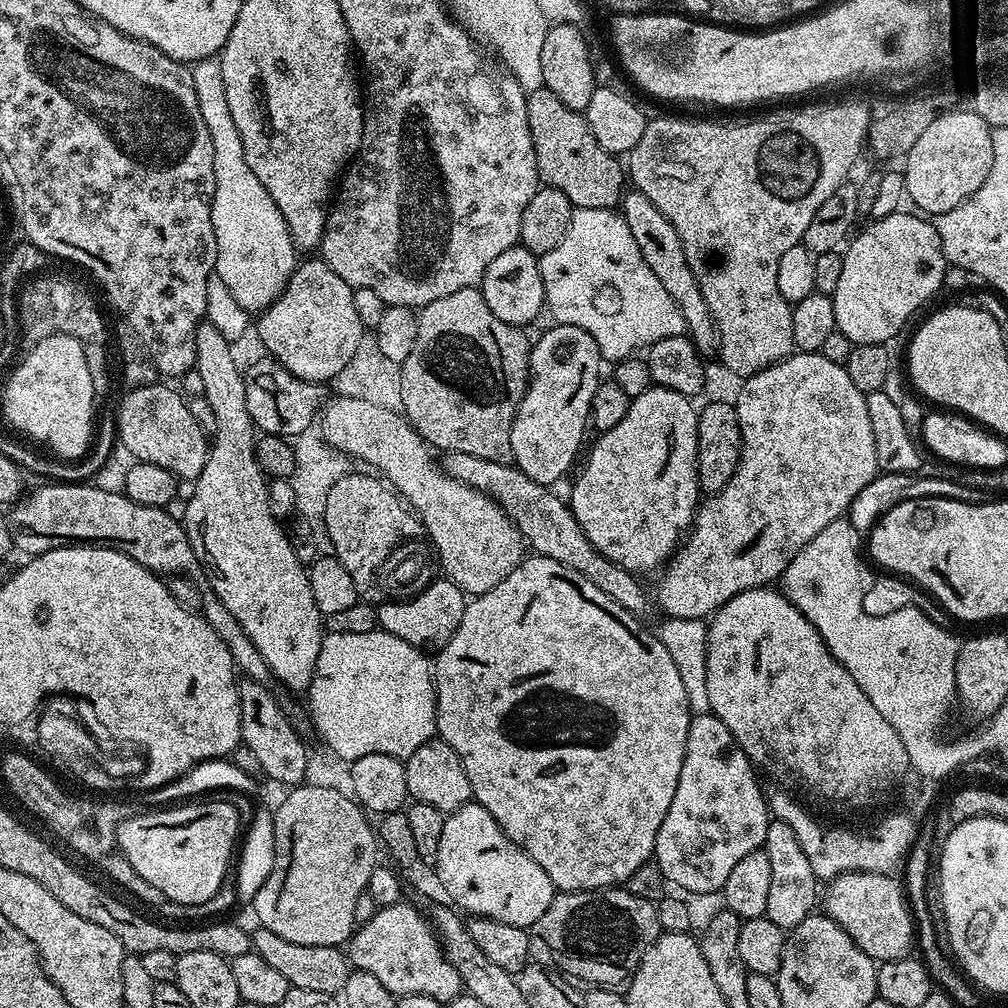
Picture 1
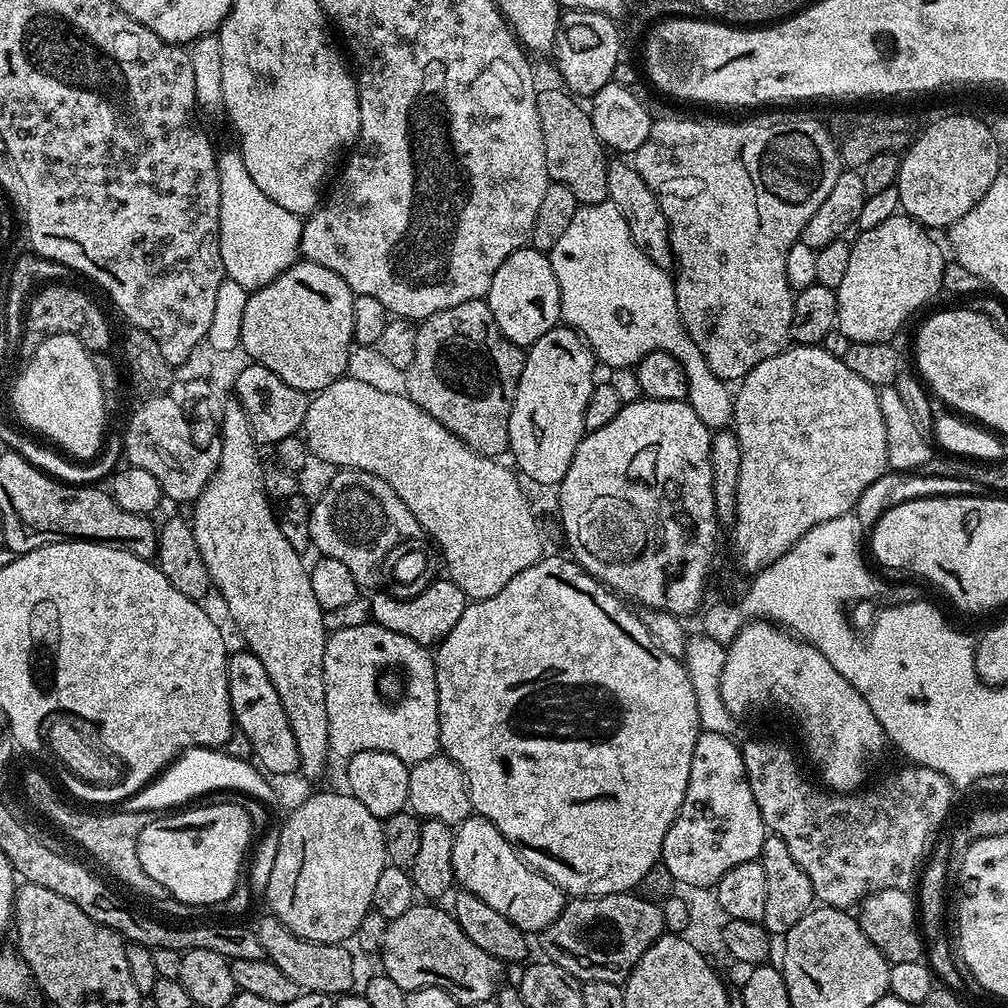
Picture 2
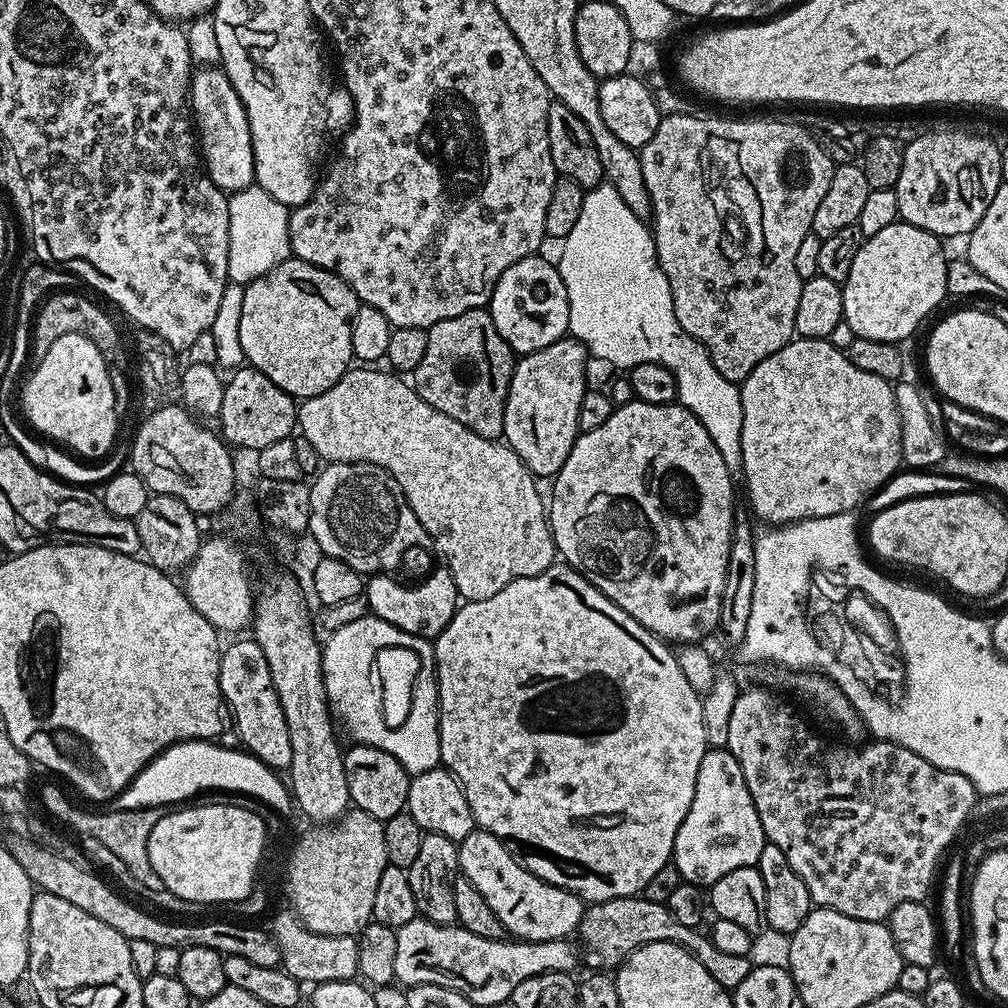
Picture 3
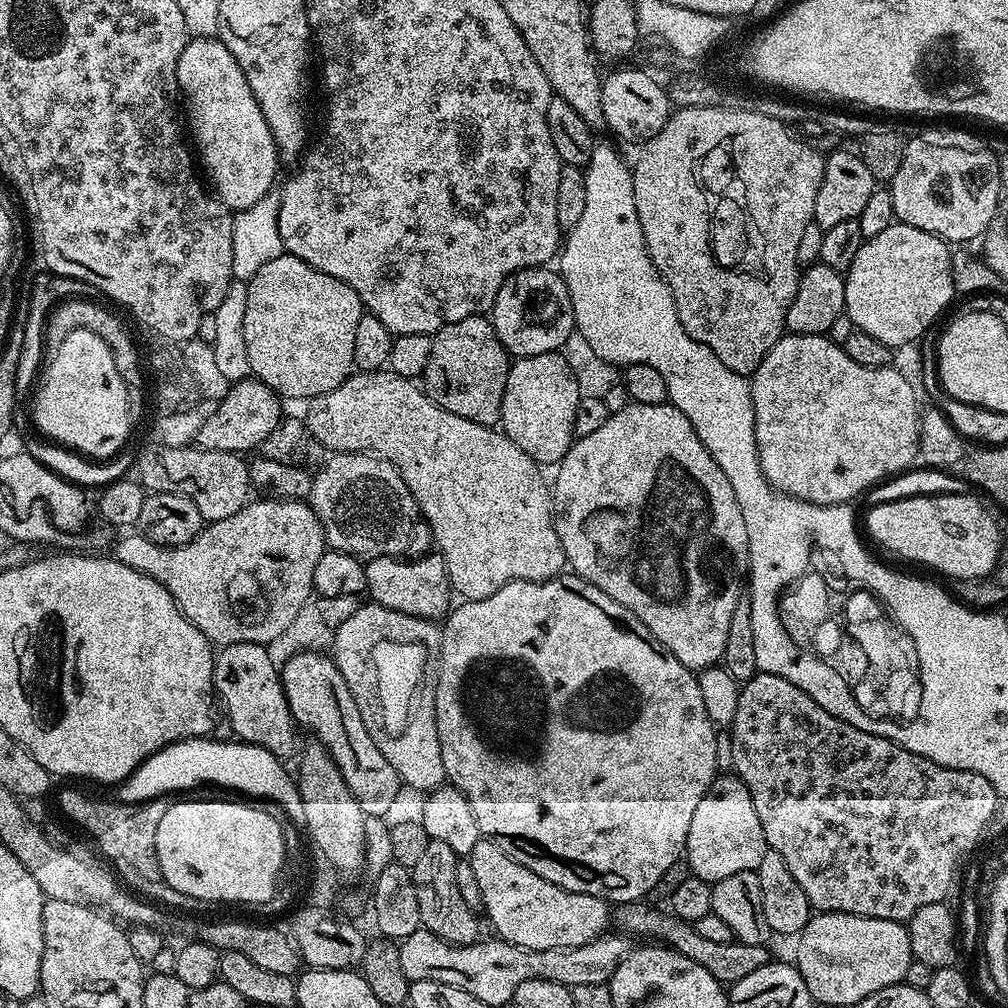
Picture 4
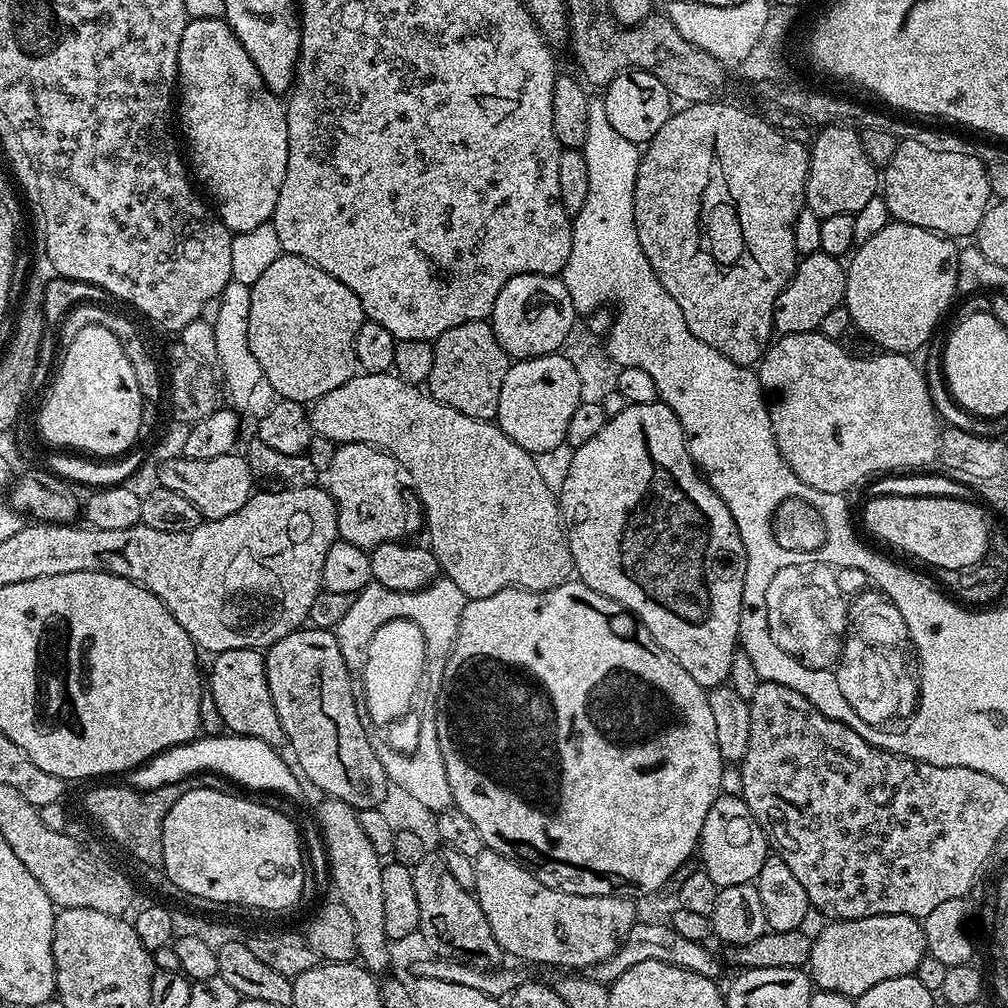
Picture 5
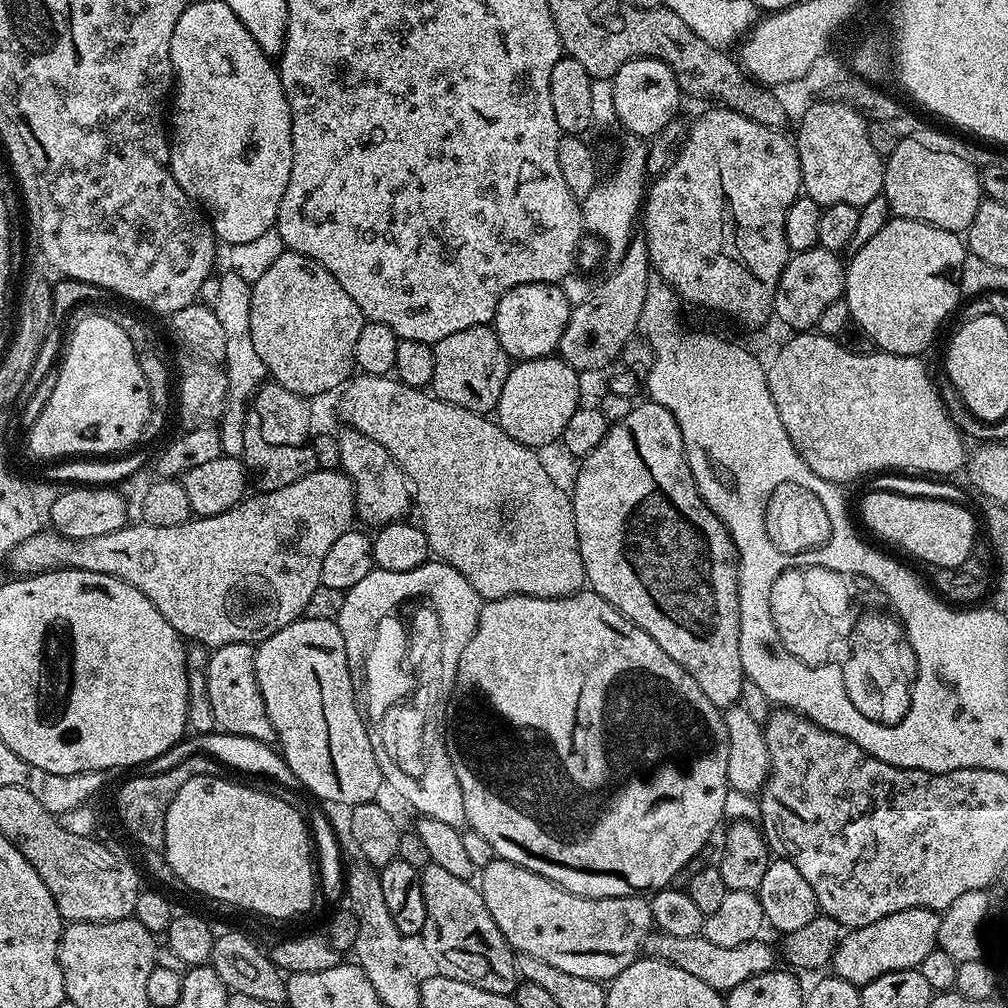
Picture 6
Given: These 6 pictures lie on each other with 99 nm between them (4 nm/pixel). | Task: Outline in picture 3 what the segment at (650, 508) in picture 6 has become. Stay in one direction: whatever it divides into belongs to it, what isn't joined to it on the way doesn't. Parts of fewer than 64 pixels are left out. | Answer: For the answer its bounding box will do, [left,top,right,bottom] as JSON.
[547,398,738,645]

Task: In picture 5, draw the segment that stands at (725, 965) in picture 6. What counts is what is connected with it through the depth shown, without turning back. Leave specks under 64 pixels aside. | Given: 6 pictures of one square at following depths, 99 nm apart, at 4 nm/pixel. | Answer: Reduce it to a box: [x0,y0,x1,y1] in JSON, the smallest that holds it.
[586,919,722,986]

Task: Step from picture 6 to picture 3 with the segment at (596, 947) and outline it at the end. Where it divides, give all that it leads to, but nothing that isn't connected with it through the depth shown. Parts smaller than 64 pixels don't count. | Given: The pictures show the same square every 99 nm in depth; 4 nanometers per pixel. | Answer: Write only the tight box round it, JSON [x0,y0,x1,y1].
[458,830,586,942]

